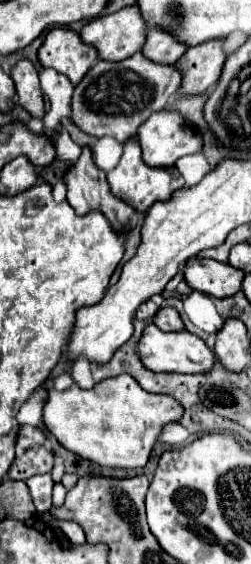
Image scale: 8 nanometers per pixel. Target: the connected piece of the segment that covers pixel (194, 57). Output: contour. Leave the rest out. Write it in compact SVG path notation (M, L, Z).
M208 41L204 45L190 47L184 57L174 65L182 73L180 91L182 95L202 95L220 79L226 53L222 51L222 41Z

